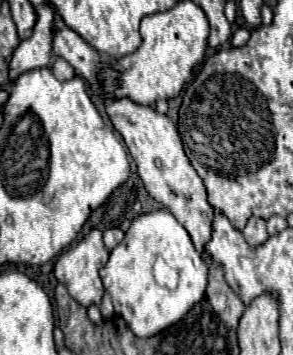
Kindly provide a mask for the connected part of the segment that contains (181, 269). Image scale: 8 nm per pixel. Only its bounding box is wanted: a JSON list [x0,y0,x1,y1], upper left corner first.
[100,209,208,337]

